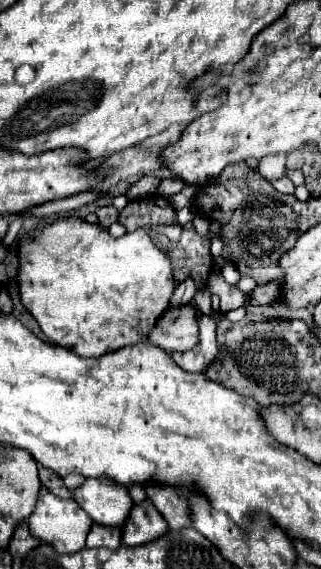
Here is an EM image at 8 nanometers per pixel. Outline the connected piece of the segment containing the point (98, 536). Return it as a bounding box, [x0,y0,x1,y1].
[87,524,123,550]

